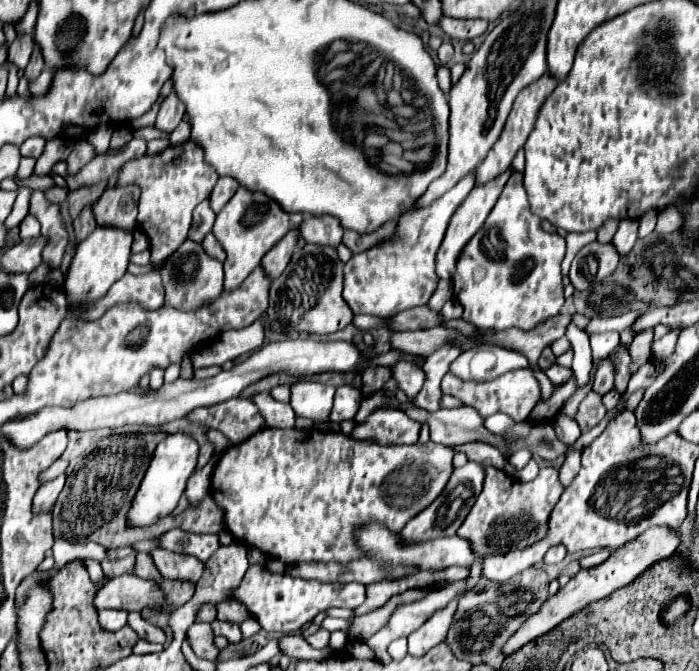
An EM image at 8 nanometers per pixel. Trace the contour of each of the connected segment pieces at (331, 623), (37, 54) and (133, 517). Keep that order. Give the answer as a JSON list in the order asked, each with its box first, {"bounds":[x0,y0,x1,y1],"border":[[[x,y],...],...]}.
[{"bounds":[321,617,351,634],"border":[[[326,617],[322,622],[321,628],[326,629],[330,632],[334,632],[336,630],[342,630],[345,632],[345,634],[348,634],[350,624],[351,623],[345,619]]]},{"bounds":[25,42,43,80],"border":[[[35,42],[35,48],[33,48],[33,54],[31,54],[31,60],[29,60],[27,68],[25,68],[25,76],[27,76],[27,80],[37,78],[37,76],[41,74],[41,70],[43,70],[43,56],[41,56],[41,48],[39,48],[37,42]]]},{"bounds":[129,432,199,526],"border":[[[175,432],[169,434],[165,440],[161,440],[155,448],[153,460],[145,472],[145,478],[139,486],[139,492],[133,500],[133,506],[129,510],[129,524],[133,526],[151,526],[163,516],[171,514],[185,490],[185,484],[189,476],[193,474],[197,466],[197,456],[199,456],[199,444],[185,432]]]}]

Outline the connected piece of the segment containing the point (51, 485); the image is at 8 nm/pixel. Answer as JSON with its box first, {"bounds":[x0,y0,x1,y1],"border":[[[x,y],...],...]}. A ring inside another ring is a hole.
{"bounds":[33,474,67,512],"border":[[[61,474],[55,480],[49,480],[49,482],[41,484],[41,488],[37,490],[35,500],[33,500],[33,512],[47,512],[47,510],[51,510],[55,500],[57,500],[57,496],[61,494],[61,490],[65,486],[65,480],[67,480],[67,476]]]}

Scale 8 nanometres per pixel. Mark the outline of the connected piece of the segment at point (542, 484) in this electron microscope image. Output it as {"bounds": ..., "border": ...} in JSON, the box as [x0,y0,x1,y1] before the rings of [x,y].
{"bounds":[457,466,563,558],"border":[[[493,466],[487,468],[483,490],[467,514],[465,522],[457,530],[459,538],[465,538],[473,546],[475,558],[487,558],[491,554],[501,554],[505,550],[497,548],[513,548],[513,546],[531,546],[545,538],[549,514],[555,502],[563,494],[563,484],[559,482],[559,472],[553,466],[541,468],[539,476],[533,482],[517,482],[507,476],[503,470]]]}

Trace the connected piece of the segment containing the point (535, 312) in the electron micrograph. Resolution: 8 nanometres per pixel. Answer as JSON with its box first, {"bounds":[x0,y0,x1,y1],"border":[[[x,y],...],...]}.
{"bounds":[453,172,565,330],"border":[[[513,172],[485,224],[457,258],[453,294],[463,306],[463,320],[481,330],[533,330],[555,316],[565,302],[561,284],[563,256],[565,238],[541,228],[541,220],[529,210],[523,174]]]}

